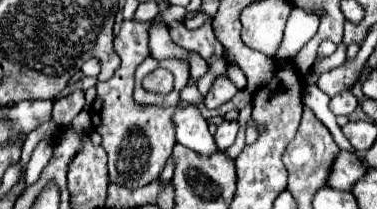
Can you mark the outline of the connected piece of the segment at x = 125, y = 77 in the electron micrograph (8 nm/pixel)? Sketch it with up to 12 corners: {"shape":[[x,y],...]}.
{"shape":[[123,21],[121,67],[89,109],[109,181],[129,189],[161,175],[173,113],[133,99],[149,23]]}

